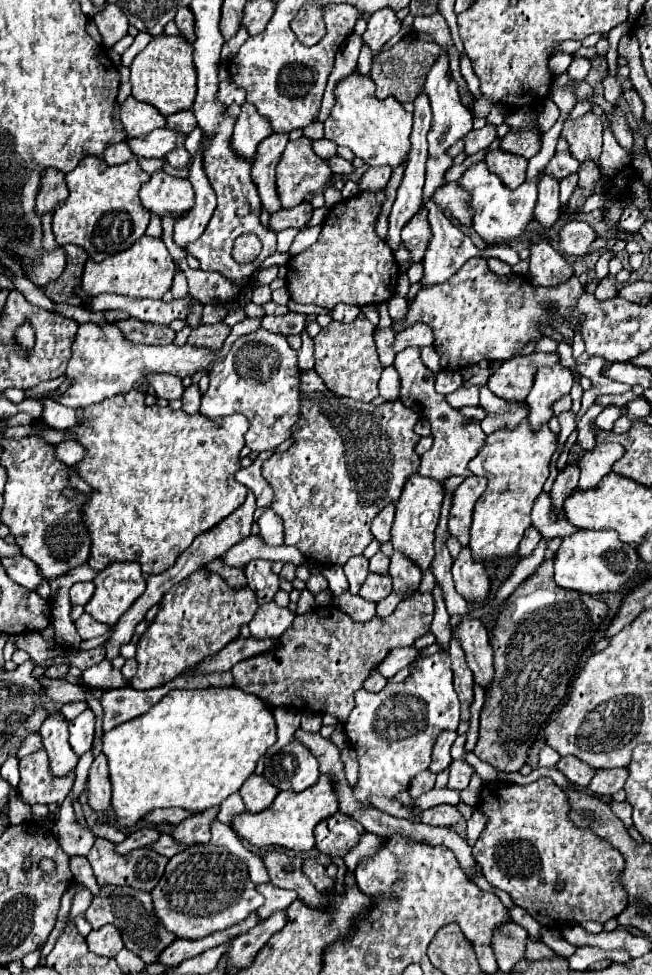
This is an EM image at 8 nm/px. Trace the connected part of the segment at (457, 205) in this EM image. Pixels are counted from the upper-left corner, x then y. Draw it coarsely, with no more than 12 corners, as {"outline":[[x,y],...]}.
{"outline":[[456,182],[440,186],[434,200],[470,226],[470,198]]}

